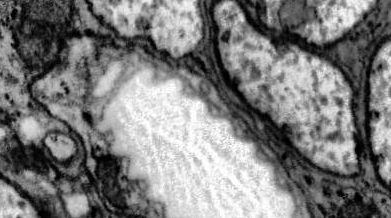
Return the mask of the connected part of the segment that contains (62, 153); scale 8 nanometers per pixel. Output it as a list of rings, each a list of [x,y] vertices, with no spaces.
[[[64,133],[46,135],[44,145],[46,145],[46,149],[50,151],[50,155],[56,163],[70,163],[78,153],[74,139],[70,135],[64,135]]]

